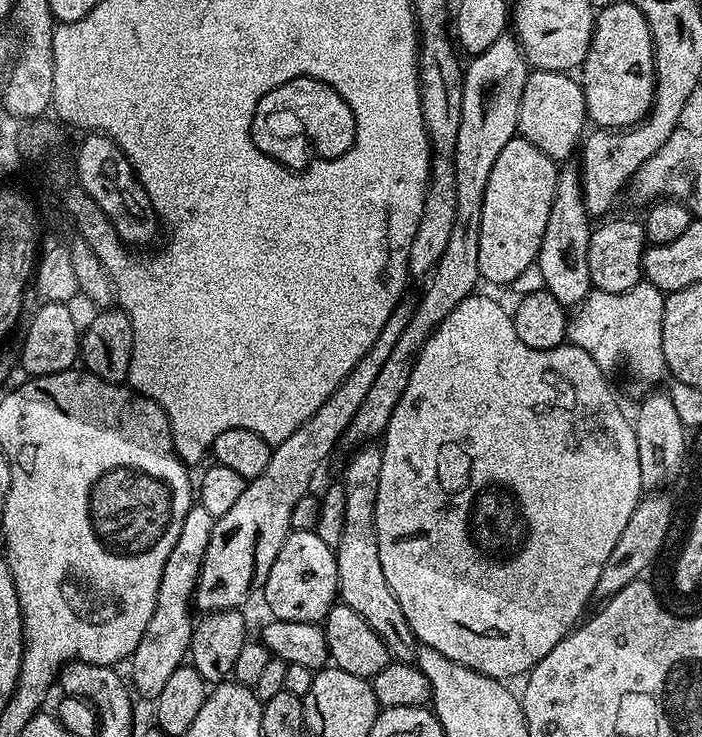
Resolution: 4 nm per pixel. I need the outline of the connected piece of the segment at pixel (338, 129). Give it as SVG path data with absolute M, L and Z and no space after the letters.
M299 76L270 90L270 94L258 102L252 119L252 137L254 146L267 156L296 156L300 163L297 165L304 166L313 159L312 151L320 158L346 154L356 137L356 123L350 106L346 106L330 85L309 76Z

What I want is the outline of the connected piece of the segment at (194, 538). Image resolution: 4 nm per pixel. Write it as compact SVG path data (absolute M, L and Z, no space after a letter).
M199 502L193 503L186 514L186 522L182 522L182 530L178 533L178 542L174 542L174 550L170 550L170 558L166 558L166 566L162 566L162 582L158 582L158 598L154 602L154 614L150 614L150 622L138 641L138 646L127 661L127 675L131 687L137 697L154 702L158 694L166 686L166 681L185 663L189 655L188 647L192 641L194 627L194 597L196 583L200 577L202 558L206 554L206 546L210 546L210 534L216 525L216 517Z

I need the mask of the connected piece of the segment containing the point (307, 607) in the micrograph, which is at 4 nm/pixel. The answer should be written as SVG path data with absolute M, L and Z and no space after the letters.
M289 531L286 542L282 542L282 550L278 550L274 566L270 566L262 595L275 619L315 624L323 621L332 605L337 603L338 562L333 548L326 546L316 531L296 531Z

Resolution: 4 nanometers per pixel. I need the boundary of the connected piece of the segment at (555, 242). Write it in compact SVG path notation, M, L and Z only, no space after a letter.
M565 163L556 173L554 202L550 202L550 218L546 218L546 234L542 234L542 246L535 263L544 279L543 287L558 298L565 310L575 309L593 291L588 261L593 227L584 205L580 169L575 163Z

